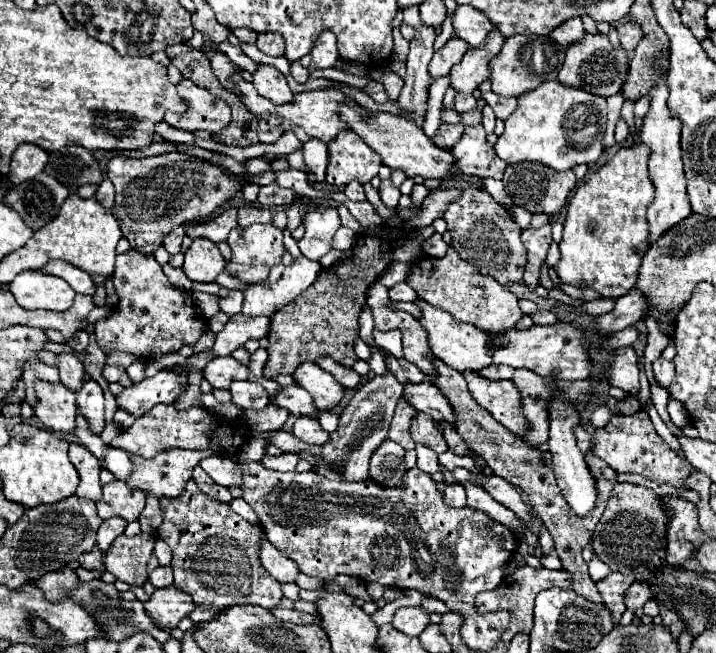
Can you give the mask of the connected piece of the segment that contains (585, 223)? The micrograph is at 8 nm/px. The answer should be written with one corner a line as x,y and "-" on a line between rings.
644,143
622,147
604,167
580,185
568,205
556,275
574,287
590,287
602,297
618,299
638,281
638,269
648,251
646,209
652,203
652,181
646,171
650,149

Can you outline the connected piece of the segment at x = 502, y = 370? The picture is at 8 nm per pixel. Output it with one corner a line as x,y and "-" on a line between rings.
490,365
480,371
480,377
490,379
490,381
500,381
500,379
512,379
514,369
508,365

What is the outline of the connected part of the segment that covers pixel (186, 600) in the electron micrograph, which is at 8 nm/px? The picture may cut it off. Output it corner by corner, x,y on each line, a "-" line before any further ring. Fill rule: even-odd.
174,585
156,589
148,603
144,603
146,613
154,619
158,627
176,627
180,619
188,617
194,611
192,597

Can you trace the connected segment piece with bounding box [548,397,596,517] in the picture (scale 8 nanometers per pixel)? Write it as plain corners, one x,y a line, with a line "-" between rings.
560,397
550,401
548,411
550,411
550,439
548,439
548,445
550,445
550,453
552,453
552,467
554,467
554,473
556,473
558,487
562,489
562,495
568,501
570,509
576,515
584,517
596,505
596,487
594,487
596,481
594,481
592,473
588,471
588,467
584,463
582,451
576,445
574,427
580,423
580,419
578,419
574,407
572,405
564,405
564,401

